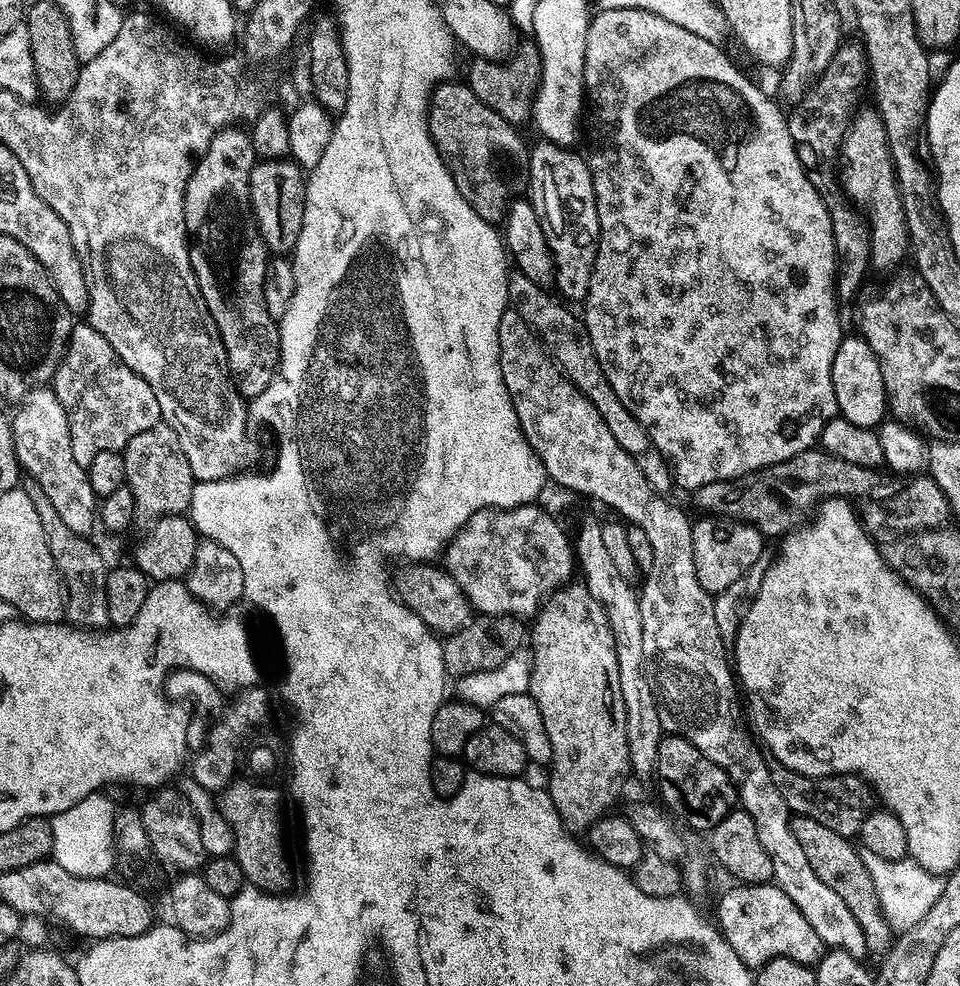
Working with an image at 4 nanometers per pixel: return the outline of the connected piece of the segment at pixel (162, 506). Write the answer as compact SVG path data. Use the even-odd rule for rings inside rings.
M161 422L142 430L142 434L134 434L122 451L126 462L124 482L134 498L139 519L141 516L147 522L155 522L163 516L183 516L188 512L194 487L192 471L186 454L182 454L182 442L169 424Z

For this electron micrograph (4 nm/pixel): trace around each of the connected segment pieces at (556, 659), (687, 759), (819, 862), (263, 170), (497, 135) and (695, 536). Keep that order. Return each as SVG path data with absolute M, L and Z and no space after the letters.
M567 587L555 593L535 617L536 633L531 633L536 670L532 674L530 695L542 710L546 734L550 734L552 763L546 783L548 797L554 802L569 833L587 833L613 811L616 799L624 792L624 783L632 772L630 746L626 732L626 702L622 700L622 682L618 682L618 654L614 654L614 634L603 606L587 588Z
M671 734L661 736L660 745L658 746L658 758L654 769L655 776L656 788L660 791L659 803L673 817L679 818L681 821L684 819L690 827L697 828L698 831L704 832L704 834L711 833L712 828L718 826L718 822L722 822L722 818L726 818L726 814L730 814L737 807L736 788L732 784L731 778L726 774L726 770L722 770L722 766L710 762L710 758L706 758L706 754L702 754L702 750L698 750L698 746L691 744L684 736Z
M793 815L792 829L794 838L806 850L806 858L810 858L810 866L814 866L814 874L850 906L850 914L854 914L858 926L862 928L862 938L866 938L869 953L887 953L894 941L894 929L884 917L880 908L878 890L874 890L874 878L870 878L870 870L866 870L866 862L862 862L860 848L849 837L830 830L830 826L822 826L822 822L814 822L814 818Z
M264 158L252 168L250 174L252 215L256 218L256 227L259 228L260 237L264 239L264 245L267 246L269 253L288 254L295 249L298 234L302 234L305 187L305 169L291 159Z
M452 83L437 84L428 97L428 132L462 198L466 198L466 202L487 224L496 226L505 219L508 205L519 193L516 191L519 190L520 183L523 180L525 183L530 152L527 147L524 149L524 140L516 133L519 131L513 125L507 124L497 112L490 110L490 106L486 106L486 102L482 102L482 98L478 98L478 94L474 94L467 83Z
M701 515L700 521L692 524L692 545L694 546L694 566L702 590L710 593L726 590L741 574L750 570L750 565L766 550L766 537L746 520L736 520L732 516Z

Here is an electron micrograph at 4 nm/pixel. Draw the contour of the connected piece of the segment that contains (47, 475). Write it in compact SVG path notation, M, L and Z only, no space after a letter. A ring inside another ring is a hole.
M36 388L21 400L20 412L12 420L12 437L16 443L16 460L25 477L37 484L39 495L45 496L58 510L58 518L82 537L89 535L92 524L98 520L98 497L90 490L86 469L74 462L74 450L70 446L70 426L64 408L53 389Z

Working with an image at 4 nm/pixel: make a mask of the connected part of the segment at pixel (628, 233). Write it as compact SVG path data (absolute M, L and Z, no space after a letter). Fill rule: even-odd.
M606 8L599 11L592 19L588 27L588 50L584 59L584 75L586 77L586 96L590 101L590 112L596 115L596 133L592 140L596 143L596 149L592 157L587 157L586 163L592 171L592 185L594 186L594 198L598 210L598 226L600 227L600 245L596 251L596 261L592 267L590 278L590 290L587 300L583 301L582 319L584 327L590 334L590 342L594 346L594 354L610 382L614 386L614 394L622 398L622 406L642 422L648 439L653 449L657 448L665 461L672 460L670 472L676 475L676 484L680 488L695 490L706 486L710 482L719 480L733 480L739 476L749 476L752 472L762 472L764 469L781 464L787 460L793 460L795 456L804 456L811 444L819 441L822 430L831 420L837 419L836 399L834 398L834 382L832 381L832 367L834 366L834 354L838 350L842 339L842 325L840 322L840 310L836 298L836 251L834 250L834 230L830 226L830 214L814 186L810 182L808 172L796 153L796 143L792 140L790 120L784 117L784 112L775 104L773 97L760 88L755 79L747 80L736 69L736 64L724 53L725 49L714 42L706 42L706 38L698 38L698 34L690 34L690 30L682 30L682 26L674 26L674 22L666 22L658 14L650 14L646 10L637 8Z

